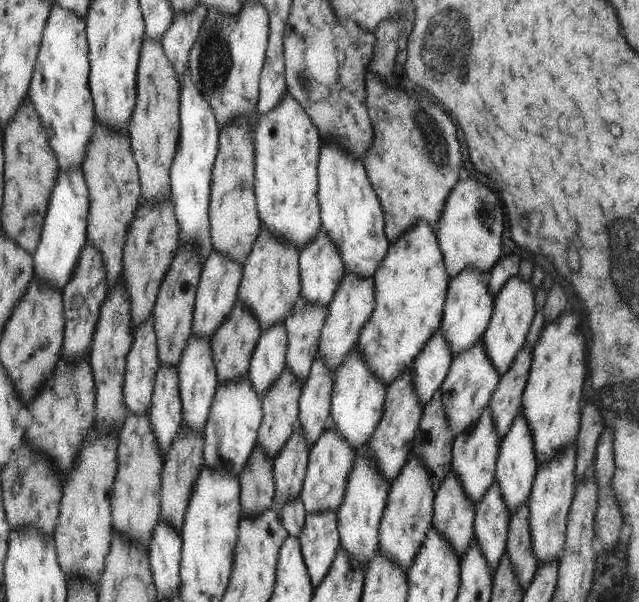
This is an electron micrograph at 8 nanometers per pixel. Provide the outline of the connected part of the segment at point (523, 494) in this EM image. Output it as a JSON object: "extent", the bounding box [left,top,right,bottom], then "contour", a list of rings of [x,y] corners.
{"extent":[495,416,539,513],"contour":[[[517,416],[510,431],[502,438],[499,454],[496,460],[495,478],[501,489],[508,511],[514,513],[531,498],[532,487],[535,486],[537,474],[539,474],[539,458],[536,456],[535,437],[528,420],[523,416]]]}

